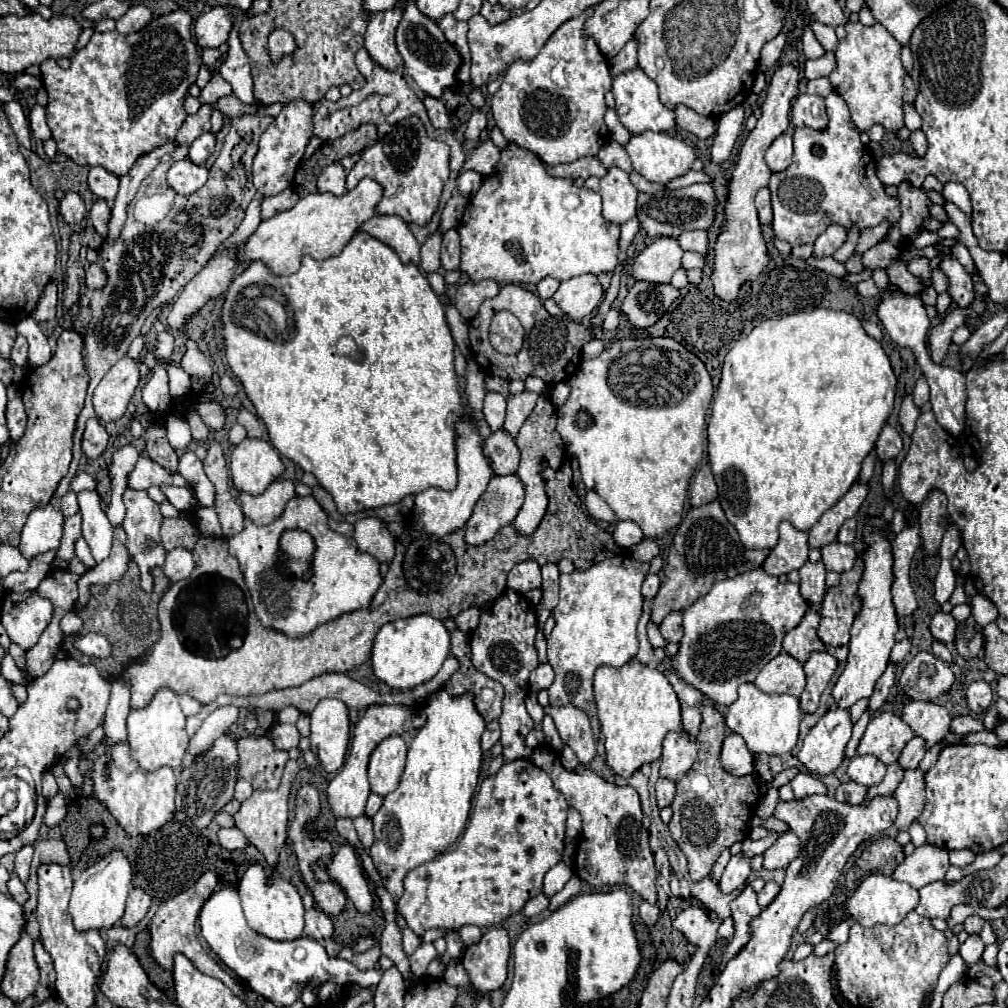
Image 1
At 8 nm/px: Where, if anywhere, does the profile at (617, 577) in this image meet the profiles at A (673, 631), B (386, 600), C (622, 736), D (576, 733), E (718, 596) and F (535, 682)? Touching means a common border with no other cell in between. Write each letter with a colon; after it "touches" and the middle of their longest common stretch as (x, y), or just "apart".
A: apart
B: touches (599, 561)
C: touches (593, 689)
D: touches (582, 711)
E: apart
F: touches (553, 672)

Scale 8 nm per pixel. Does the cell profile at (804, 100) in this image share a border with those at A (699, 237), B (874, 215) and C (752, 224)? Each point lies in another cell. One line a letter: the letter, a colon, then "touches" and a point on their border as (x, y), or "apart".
A: apart
B: touches (827, 120)
C: touches (791, 105)

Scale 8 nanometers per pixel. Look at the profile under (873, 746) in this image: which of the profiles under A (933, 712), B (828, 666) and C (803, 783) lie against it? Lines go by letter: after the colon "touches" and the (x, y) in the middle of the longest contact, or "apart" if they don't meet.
A: touches (907, 723)
B: apart
C: apart

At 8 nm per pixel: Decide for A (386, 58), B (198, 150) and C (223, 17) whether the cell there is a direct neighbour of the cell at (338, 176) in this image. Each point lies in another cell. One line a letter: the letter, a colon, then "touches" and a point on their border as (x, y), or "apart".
A: apart
B: apart
C: apart

